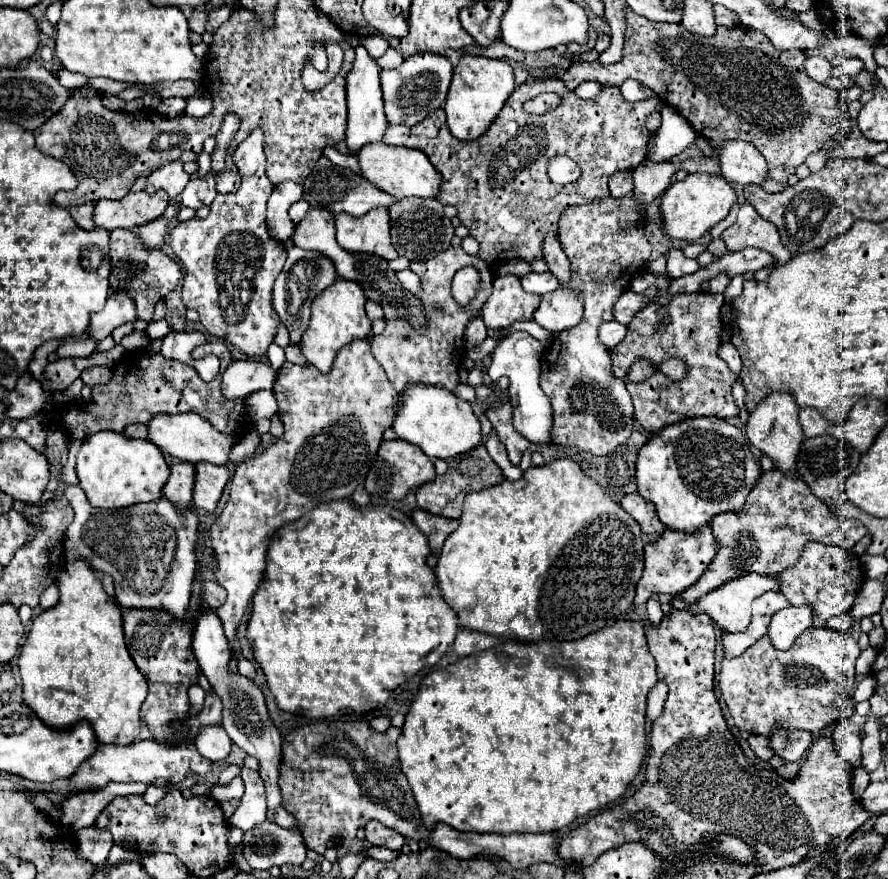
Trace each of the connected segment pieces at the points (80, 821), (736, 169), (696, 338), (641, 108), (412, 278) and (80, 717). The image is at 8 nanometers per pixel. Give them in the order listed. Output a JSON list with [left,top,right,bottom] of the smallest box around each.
[[61,783,147,829],[695,137,767,185],[611,293,737,433],[405,79,663,263],[395,269,419,293],[21,561,147,745]]

